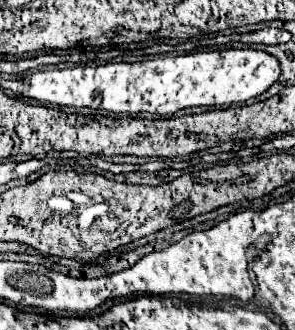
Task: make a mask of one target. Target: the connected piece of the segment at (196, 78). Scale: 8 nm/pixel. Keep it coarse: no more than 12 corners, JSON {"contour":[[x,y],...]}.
{"contour":[[228,48],[51,69],[17,93],[59,107],[173,115],[233,105],[279,61]]}

